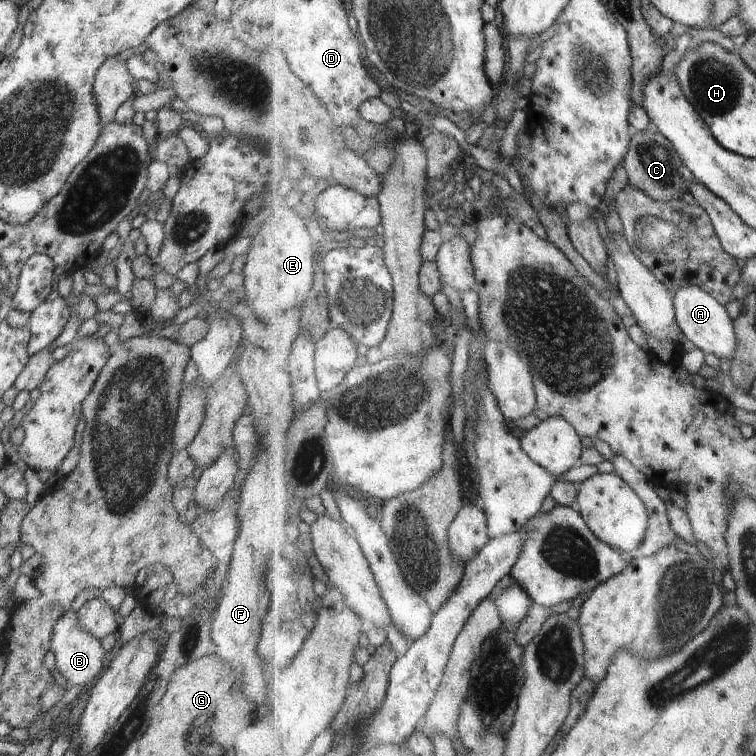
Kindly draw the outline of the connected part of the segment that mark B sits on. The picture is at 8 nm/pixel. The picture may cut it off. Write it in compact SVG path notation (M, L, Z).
M73 609L67 611L57 621L53 629L50 653L53 659L52 664L55 664L56 670L66 679L68 687L81 689L91 686L103 672L104 658L106 658L107 654L102 648L101 642L89 636L78 625L78 612L75 612Z

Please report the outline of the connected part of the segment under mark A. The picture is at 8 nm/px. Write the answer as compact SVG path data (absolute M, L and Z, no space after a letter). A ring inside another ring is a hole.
M687 284L686 288L682 288L682 290L678 290L674 301L677 319L685 336L704 353L708 352L720 359L727 358L733 362L739 341L737 340L735 321L730 317L727 307L720 304L711 293L690 284Z

